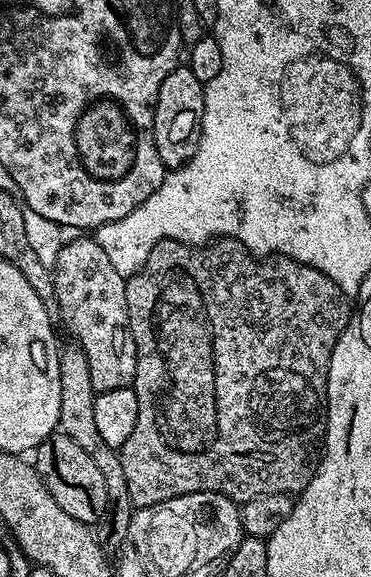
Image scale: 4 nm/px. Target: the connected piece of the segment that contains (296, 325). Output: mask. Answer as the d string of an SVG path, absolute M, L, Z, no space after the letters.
M222 237L208 245L185 245L181 241L161 241L147 255L147 263L125 283L127 311L131 335L137 348L135 379L131 388L139 399L139 419L135 431L119 451L123 475L127 479L129 499L138 509L163 503L188 493L223 493L238 503L250 501L264 493L299 495L311 483L323 452L327 416L327 375L331 351L351 316L351 301L338 285L313 265L304 265L289 257L258 259L230 237Z

